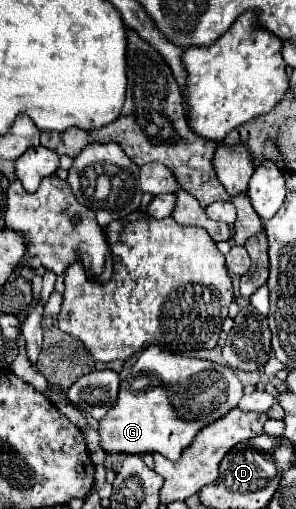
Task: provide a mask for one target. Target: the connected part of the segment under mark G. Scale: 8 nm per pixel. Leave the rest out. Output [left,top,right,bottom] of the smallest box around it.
[99,345,243,461]

